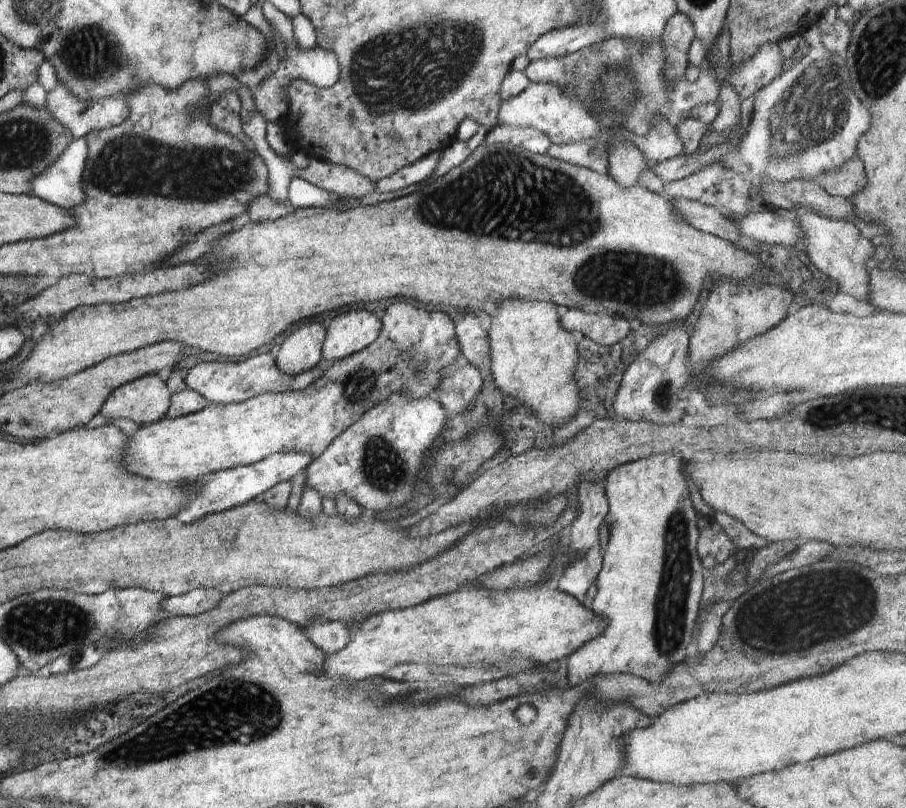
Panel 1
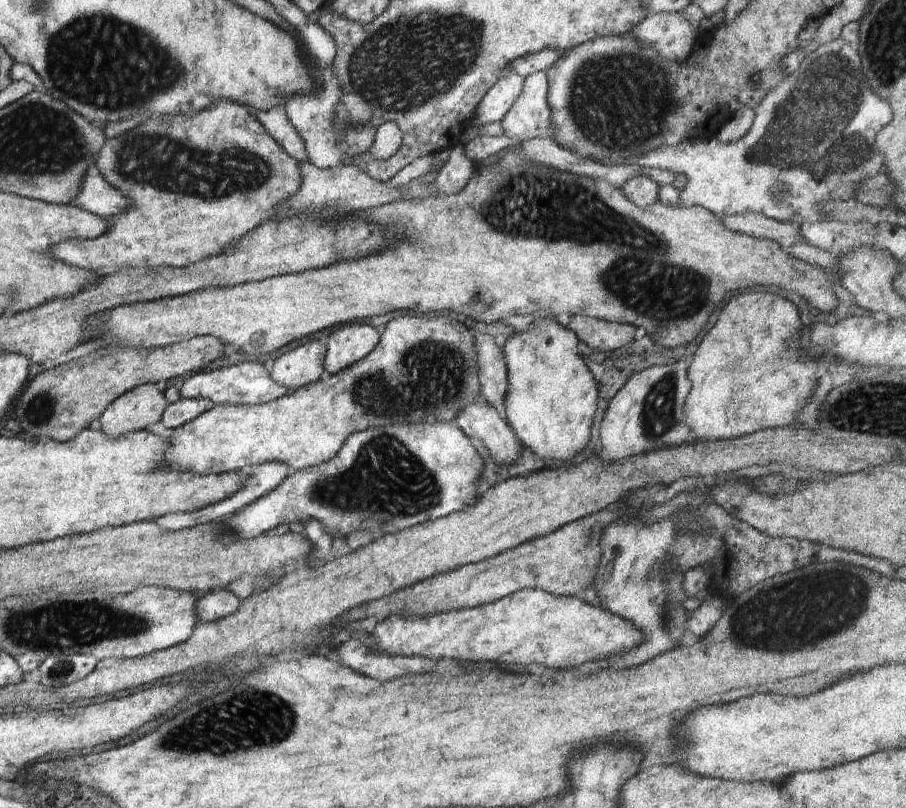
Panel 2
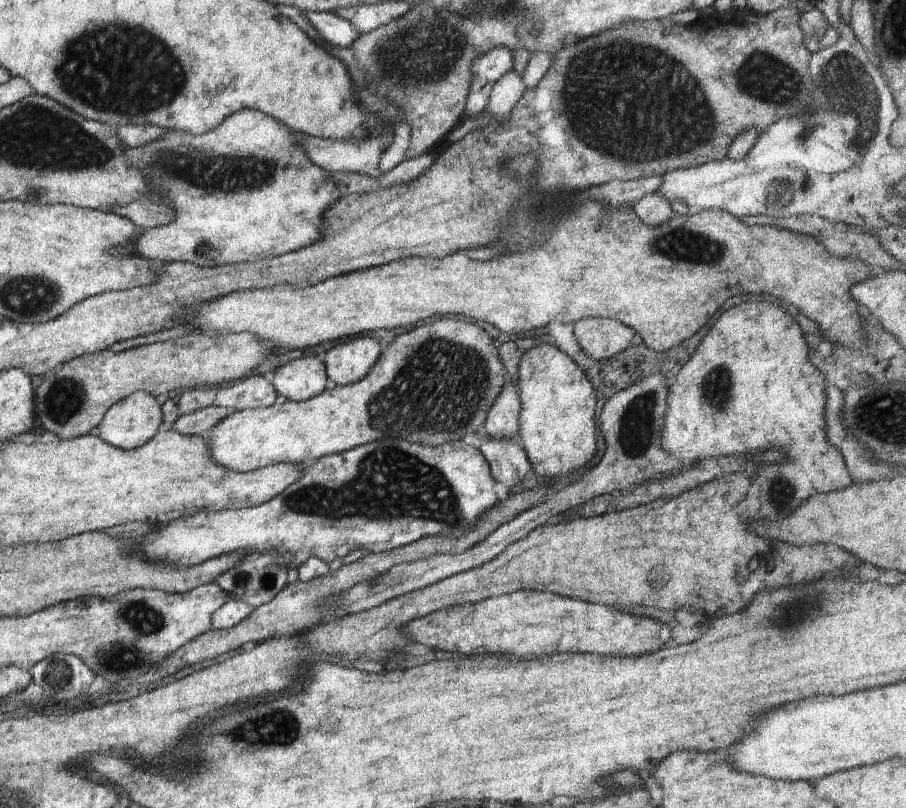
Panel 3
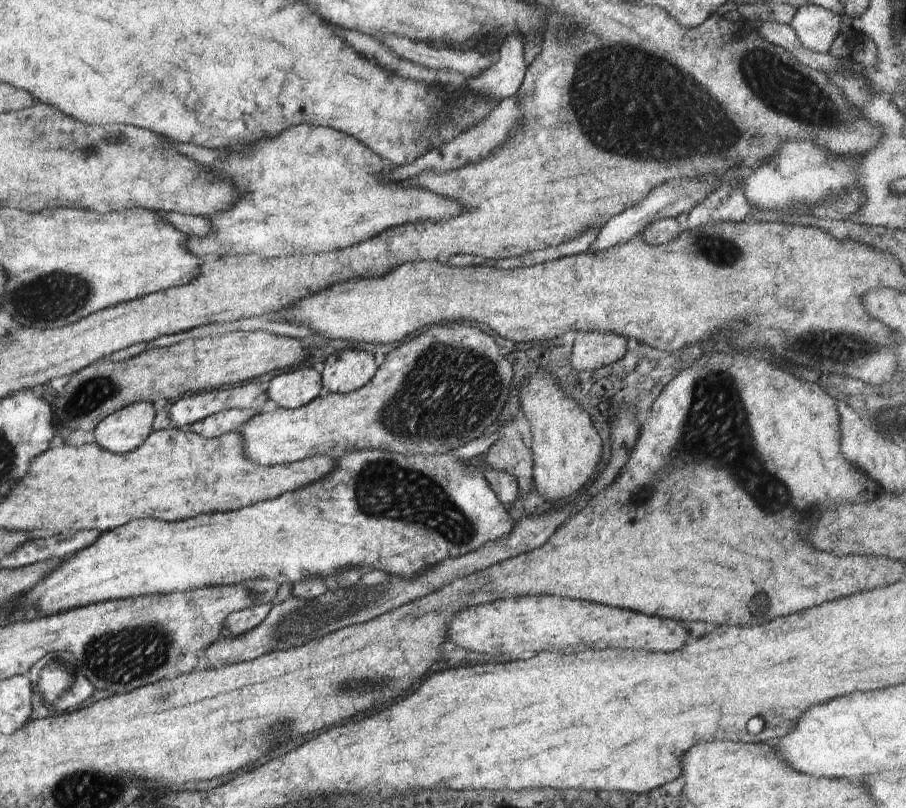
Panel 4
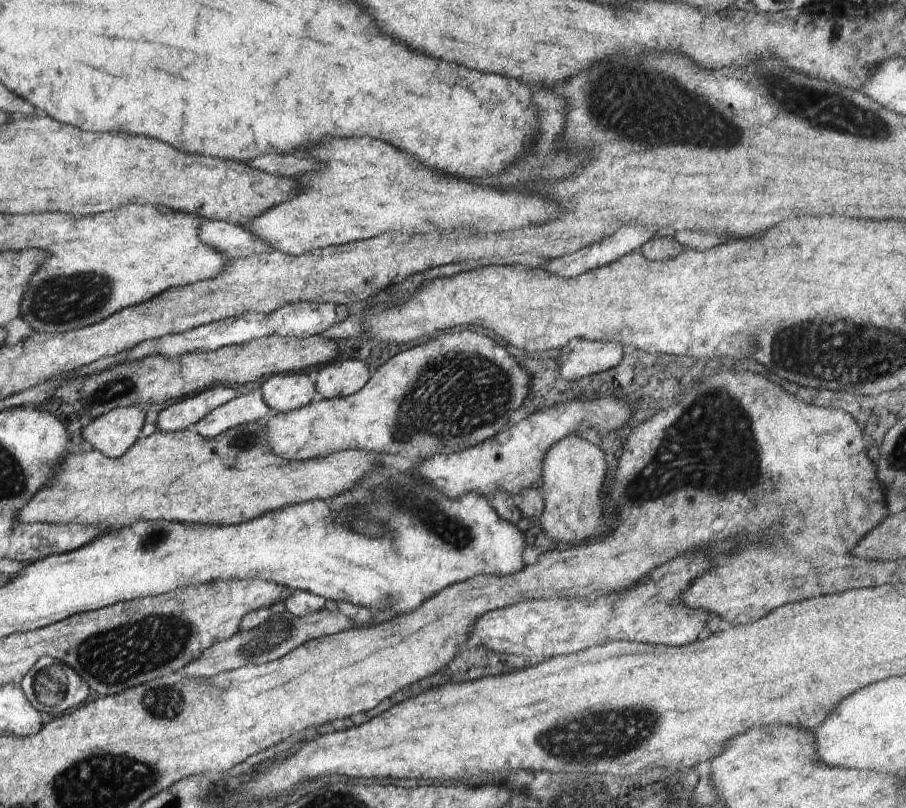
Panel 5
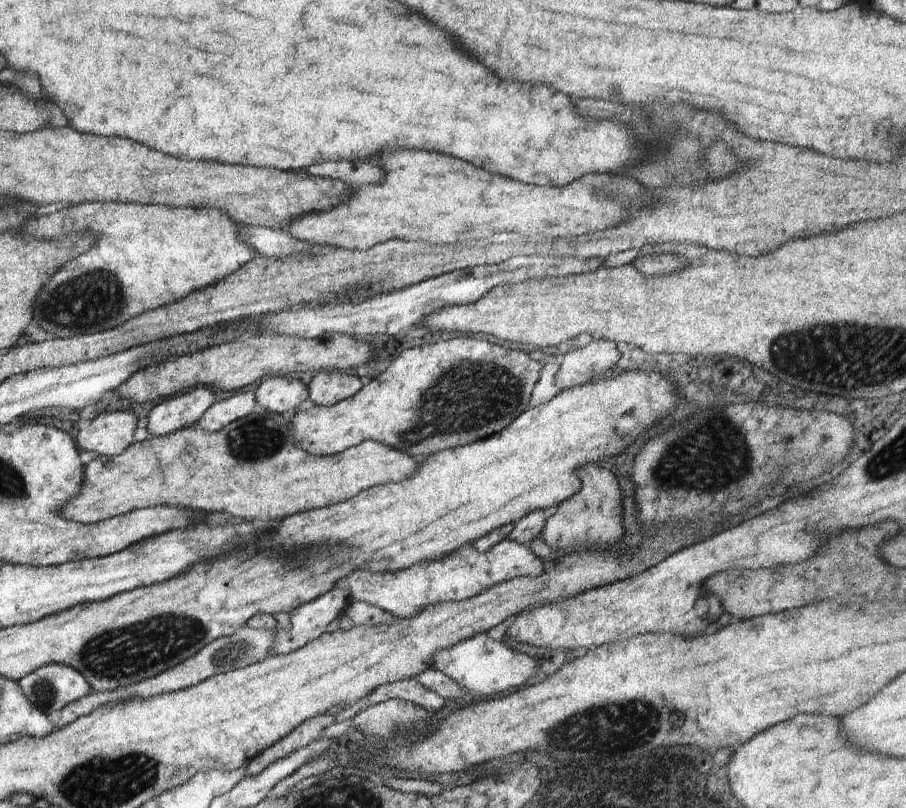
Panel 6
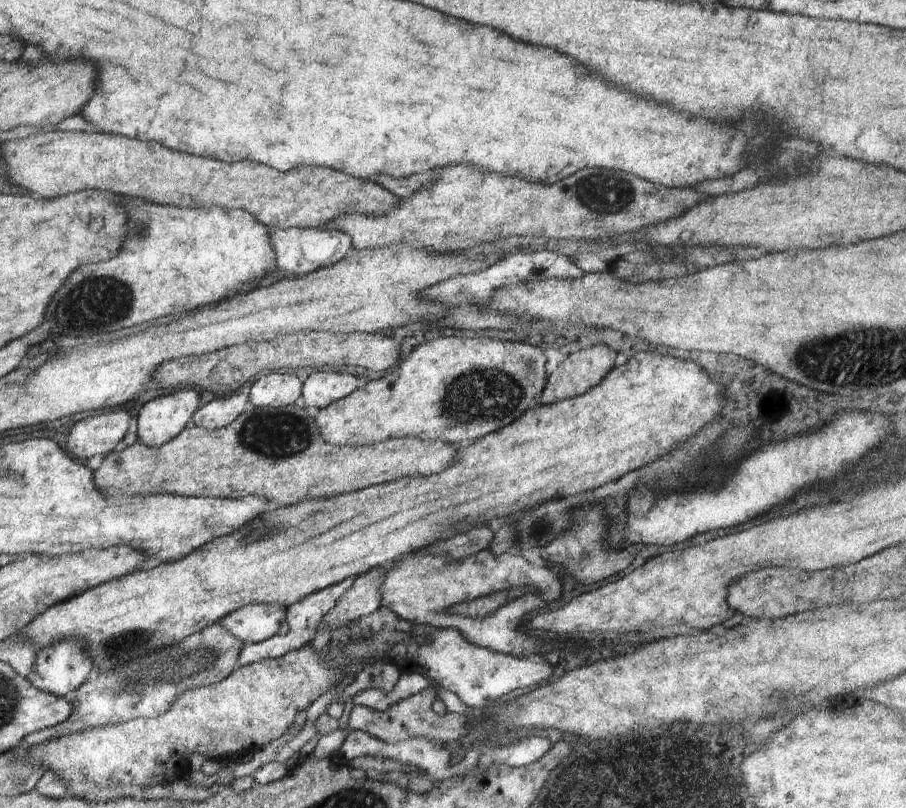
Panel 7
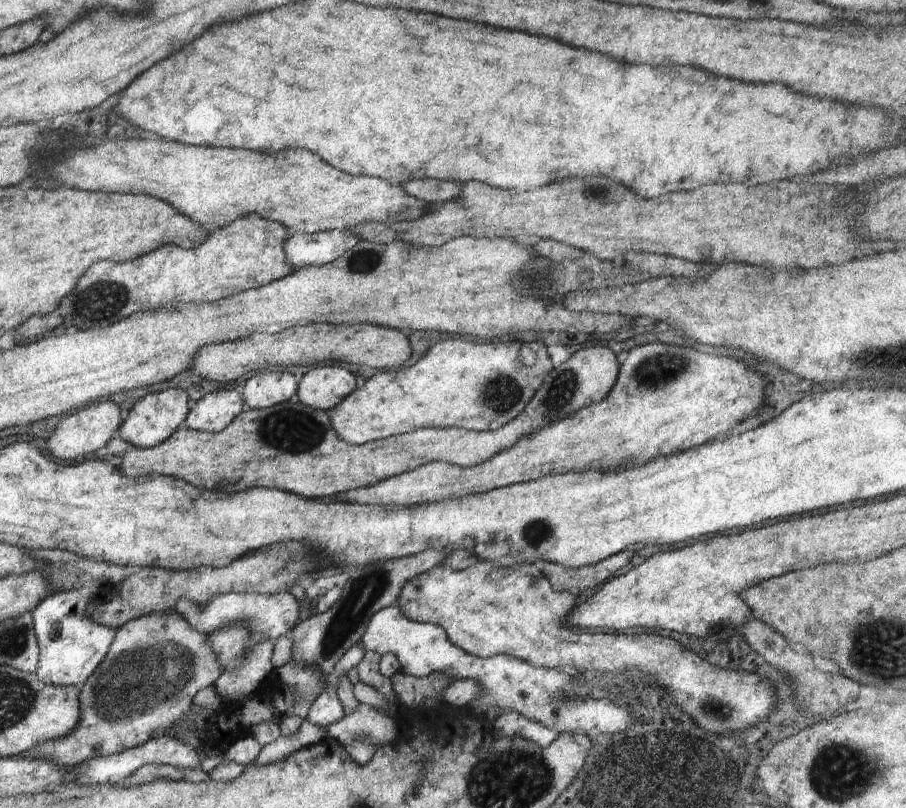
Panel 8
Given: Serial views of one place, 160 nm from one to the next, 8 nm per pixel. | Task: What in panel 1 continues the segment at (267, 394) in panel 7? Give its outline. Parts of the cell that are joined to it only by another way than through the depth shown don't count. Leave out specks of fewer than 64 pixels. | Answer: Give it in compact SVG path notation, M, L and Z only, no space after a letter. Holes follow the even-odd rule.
M322 323L304 324L275 349L276 366L288 376L310 371L323 359L326 329Z

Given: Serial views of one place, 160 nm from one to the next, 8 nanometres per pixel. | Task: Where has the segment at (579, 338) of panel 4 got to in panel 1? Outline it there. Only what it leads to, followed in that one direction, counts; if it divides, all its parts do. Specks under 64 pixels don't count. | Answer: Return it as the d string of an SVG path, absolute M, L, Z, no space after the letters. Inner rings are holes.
M568 309L560 322L567 331L580 331L604 347L619 343L631 330L624 317L585 313L578 309Z

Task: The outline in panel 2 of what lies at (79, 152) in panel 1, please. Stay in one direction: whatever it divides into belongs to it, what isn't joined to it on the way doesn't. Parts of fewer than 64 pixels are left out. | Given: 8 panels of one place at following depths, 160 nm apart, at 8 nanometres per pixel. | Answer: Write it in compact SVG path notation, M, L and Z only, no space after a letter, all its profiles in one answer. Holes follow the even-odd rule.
M94 165L87 170L71 204L107 219L120 215L129 206L129 198L111 187Z

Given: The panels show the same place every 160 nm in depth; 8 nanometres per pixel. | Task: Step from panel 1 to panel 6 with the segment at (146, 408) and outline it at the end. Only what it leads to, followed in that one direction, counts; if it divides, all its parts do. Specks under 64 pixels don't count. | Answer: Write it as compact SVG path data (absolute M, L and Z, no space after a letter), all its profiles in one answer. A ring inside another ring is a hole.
M132 411L100 413L80 429L76 444L80 450L94 450L103 457L116 456L136 442L136 427L137 418Z

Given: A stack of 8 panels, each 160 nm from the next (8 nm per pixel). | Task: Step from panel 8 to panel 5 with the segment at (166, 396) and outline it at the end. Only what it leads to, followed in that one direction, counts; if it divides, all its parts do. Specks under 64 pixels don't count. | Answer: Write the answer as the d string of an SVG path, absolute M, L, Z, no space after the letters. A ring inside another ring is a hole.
M224 386L204 389L194 396L171 402L158 414L156 426L162 433L183 431L237 396L235 390Z

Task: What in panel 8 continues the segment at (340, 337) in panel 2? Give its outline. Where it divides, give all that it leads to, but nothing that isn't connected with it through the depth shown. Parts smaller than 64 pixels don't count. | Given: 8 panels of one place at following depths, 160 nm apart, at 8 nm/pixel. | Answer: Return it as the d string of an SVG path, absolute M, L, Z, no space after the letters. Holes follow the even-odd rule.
M318 364L299 383L299 402L319 411L329 411L356 388L356 376L337 364Z

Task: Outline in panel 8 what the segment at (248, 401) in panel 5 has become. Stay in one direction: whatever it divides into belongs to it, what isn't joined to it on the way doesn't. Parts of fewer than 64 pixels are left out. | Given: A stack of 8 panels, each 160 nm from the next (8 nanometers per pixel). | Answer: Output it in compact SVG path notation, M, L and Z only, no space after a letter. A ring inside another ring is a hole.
M218 389L197 400L186 417L186 424L198 432L219 433L246 408L238 392Z

